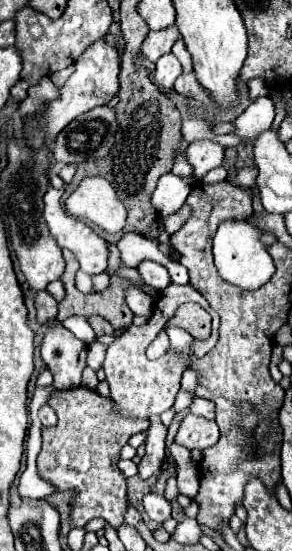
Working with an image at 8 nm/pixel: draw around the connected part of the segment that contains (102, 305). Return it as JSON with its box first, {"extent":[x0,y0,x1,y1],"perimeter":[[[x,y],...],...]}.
{"extent":[58,251,158,329],"perimeter":[[[64,251],[64,259],[66,259],[66,271],[64,271],[64,275],[62,275],[62,283],[66,285],[66,299],[58,305],[58,321],[64,321],[64,319],[68,319],[68,317],[74,317],[74,315],[82,315],[82,317],[92,317],[92,315],[100,315],[100,317],[104,317],[106,321],[110,321],[112,323],[112,327],[114,329],[122,329],[122,327],[128,327],[130,323],[132,323],[132,319],[134,319],[134,313],[130,311],[130,307],[126,305],[126,299],[124,299],[124,291],[128,289],[128,287],[132,287],[132,285],[136,285],[136,287],[140,287],[144,293],[148,293],[150,297],[154,297],[158,291],[156,289],[152,289],[152,287],[148,287],[148,285],[138,285],[138,283],[132,283],[130,279],[120,279],[120,277],[112,277],[112,285],[106,289],[106,291],[102,291],[102,293],[90,293],[90,295],[84,295],[84,293],[80,293],[78,289],[76,289],[76,281],[74,281],[74,275],[76,275],[76,271],[79,270],[79,262],[72,255],[72,251]]]}

